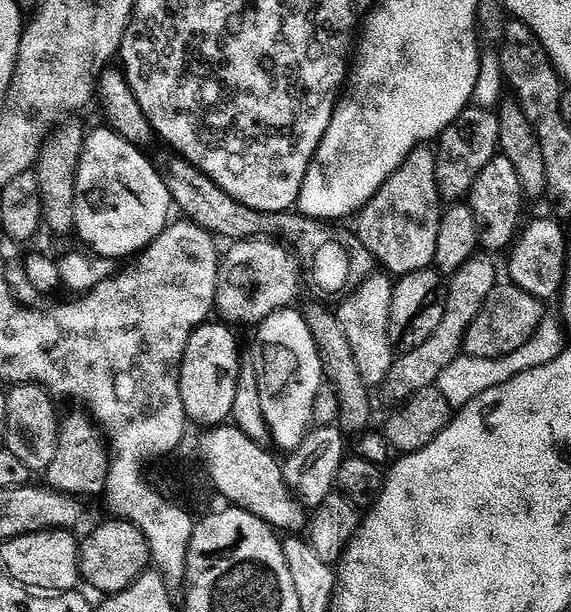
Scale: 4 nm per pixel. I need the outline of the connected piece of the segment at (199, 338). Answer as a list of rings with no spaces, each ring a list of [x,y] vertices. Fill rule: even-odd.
[[[205,323],[193,331],[178,362],[178,400],[183,416],[203,427],[219,426],[229,420],[242,360],[229,326],[212,324]]]

